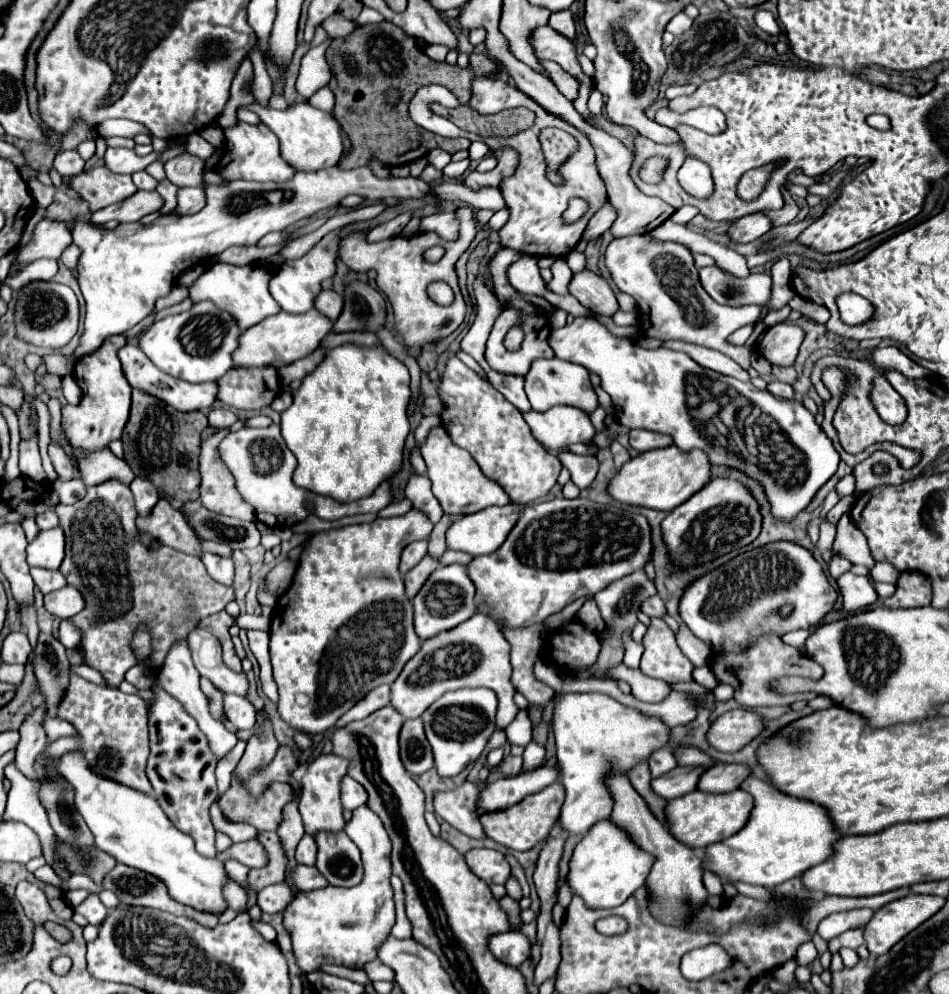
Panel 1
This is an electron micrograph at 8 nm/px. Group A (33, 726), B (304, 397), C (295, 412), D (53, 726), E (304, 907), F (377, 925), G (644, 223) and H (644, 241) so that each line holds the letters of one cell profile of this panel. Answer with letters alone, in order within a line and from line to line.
A
B C
D
E F
G
H

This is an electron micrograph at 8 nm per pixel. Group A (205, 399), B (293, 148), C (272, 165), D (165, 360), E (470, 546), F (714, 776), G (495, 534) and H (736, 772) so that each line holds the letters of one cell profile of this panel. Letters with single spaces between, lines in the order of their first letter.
A
B
C
D
E G
F H

